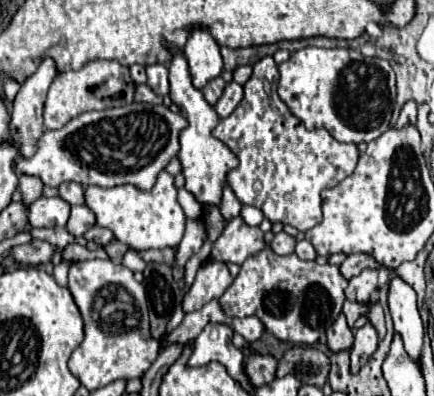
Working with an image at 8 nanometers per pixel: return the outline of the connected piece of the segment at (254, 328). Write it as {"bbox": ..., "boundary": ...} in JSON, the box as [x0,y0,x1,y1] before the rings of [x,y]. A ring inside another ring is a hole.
{"bbox":[231,315,263,343],"boundary":[[[255,315],[243,317],[243,319],[233,319],[233,321],[231,321],[231,327],[235,329],[235,333],[243,335],[245,341],[249,341],[249,343],[257,341],[257,339],[261,337],[261,333],[263,333],[263,323],[261,323],[261,319],[255,317]]]}

